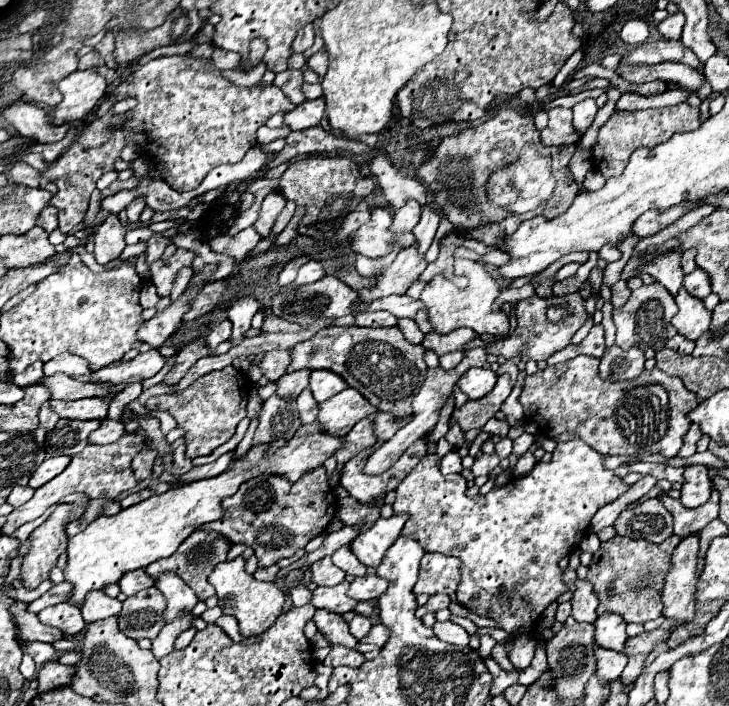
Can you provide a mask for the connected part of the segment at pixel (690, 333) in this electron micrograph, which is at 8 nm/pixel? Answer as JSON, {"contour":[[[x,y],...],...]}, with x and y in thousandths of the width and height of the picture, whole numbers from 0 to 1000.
{"contour":[[[934,407],[926,426],[931,441],[920,452],[920,458],[929,466],[929,472],[953,483],[975,460],[975,441],[970,441],[962,424],[945,418],[940,407]]]}

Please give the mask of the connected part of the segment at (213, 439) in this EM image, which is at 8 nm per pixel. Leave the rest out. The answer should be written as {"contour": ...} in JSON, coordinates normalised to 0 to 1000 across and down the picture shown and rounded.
{"contour":[[[309,520],[303,525],[289,525],[278,534],[273,534],[267,542],[262,542],[254,554],[237,557],[237,559],[218,559],[204,562],[199,576],[204,582],[226,582],[237,588],[243,602],[254,610],[254,633],[257,647],[273,647],[273,644],[289,644],[300,630],[314,625],[322,613],[322,605],[336,591],[336,576],[344,554],[344,540],[339,531],[328,528],[322,520]]]}

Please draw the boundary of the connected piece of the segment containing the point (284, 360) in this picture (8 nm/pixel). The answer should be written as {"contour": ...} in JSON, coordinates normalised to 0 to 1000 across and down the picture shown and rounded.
{"contour":[[[369,497],[364,500],[355,520],[361,534],[366,534],[369,540],[380,540],[385,531],[391,531],[391,523],[396,514],[399,514],[396,497]]]}

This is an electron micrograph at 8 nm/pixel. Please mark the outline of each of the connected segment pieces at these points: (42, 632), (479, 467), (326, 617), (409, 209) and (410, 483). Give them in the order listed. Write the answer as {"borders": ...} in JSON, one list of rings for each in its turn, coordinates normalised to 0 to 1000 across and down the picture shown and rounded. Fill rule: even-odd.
{"borders":[[[[21,851],[12,860],[12,865],[18,871],[18,880],[21,880],[21,888],[23,888],[23,897],[26,897],[29,905],[34,905],[34,908],[59,908],[59,911],[73,911],[73,908],[86,905],[81,891],[59,885],[48,868],[40,868],[37,854]]],[[[676,642],[676,644],[660,644],[660,647],[654,647],[652,650],[652,659],[649,659],[649,670],[652,670],[652,676],[654,673],[671,673],[682,659],[684,659],[684,644],[682,642]]],[[[432,865],[429,880],[435,882],[435,891],[446,899],[446,905],[454,914],[471,914],[484,919],[490,914],[490,905],[484,905],[484,899],[479,897],[479,885],[471,880],[468,871],[451,868],[451,865]]],[[[558,285],[558,290],[553,290],[550,296],[545,296],[542,307],[539,307],[539,319],[536,327],[547,330],[547,327],[564,327],[578,305],[578,290],[572,285]]],[[[797,622],[764,627],[756,656],[739,653],[726,673],[701,676],[695,687],[676,690],[668,701],[652,704],[638,701],[641,681],[632,673],[608,673],[602,667],[602,653],[605,647],[599,642],[583,644],[542,693],[545,704],[539,724],[556,724],[564,729],[550,758],[567,758],[567,763],[578,769],[580,780],[632,792],[632,826],[627,831],[627,851],[632,860],[676,877],[682,888],[704,902],[731,899],[737,891],[737,877],[748,860],[778,837],[775,826],[770,823],[767,795],[794,775],[794,766],[808,752],[813,729],[827,715],[855,701],[863,690],[844,676],[841,667],[827,664],[827,644]]]]}

